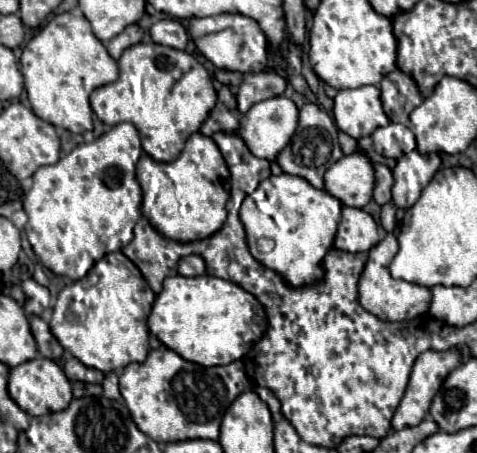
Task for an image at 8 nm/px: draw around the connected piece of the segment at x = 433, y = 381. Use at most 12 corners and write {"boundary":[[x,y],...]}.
{"boundary":[[459,349],[417,357],[391,427],[421,423]]}

